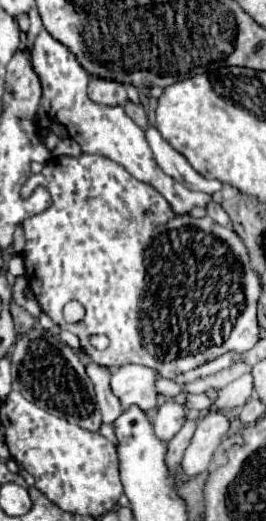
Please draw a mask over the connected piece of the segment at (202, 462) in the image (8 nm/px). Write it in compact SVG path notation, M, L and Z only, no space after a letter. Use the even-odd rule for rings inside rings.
M210 411L200 419L192 443L188 445L182 459L182 469L186 475L192 477L208 471L212 455L220 445L222 437L228 433L228 429L230 429L230 421L222 411Z

